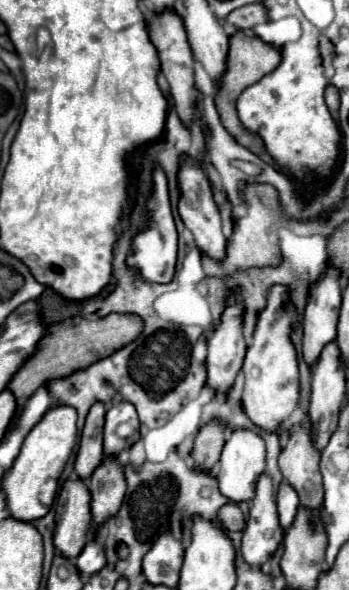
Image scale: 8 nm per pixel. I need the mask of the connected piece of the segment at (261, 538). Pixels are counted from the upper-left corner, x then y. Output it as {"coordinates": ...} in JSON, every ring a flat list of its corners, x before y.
{"coordinates":[[262,473,256,483,256,493,252,497,248,523,242,537,242,555,246,563,252,567,262,567,282,545,282,539,284,529,278,521,274,485,272,479]]}

